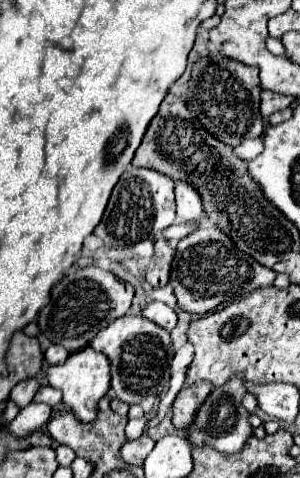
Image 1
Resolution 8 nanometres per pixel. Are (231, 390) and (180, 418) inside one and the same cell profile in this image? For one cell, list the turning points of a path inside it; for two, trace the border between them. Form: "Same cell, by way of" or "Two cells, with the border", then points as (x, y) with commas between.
Two cells, with the border (182, 433), (183, 430), (187, 429), (187, 426), (190, 426), (198, 407), (206, 400), (206, 397), (213, 391), (213, 388)

